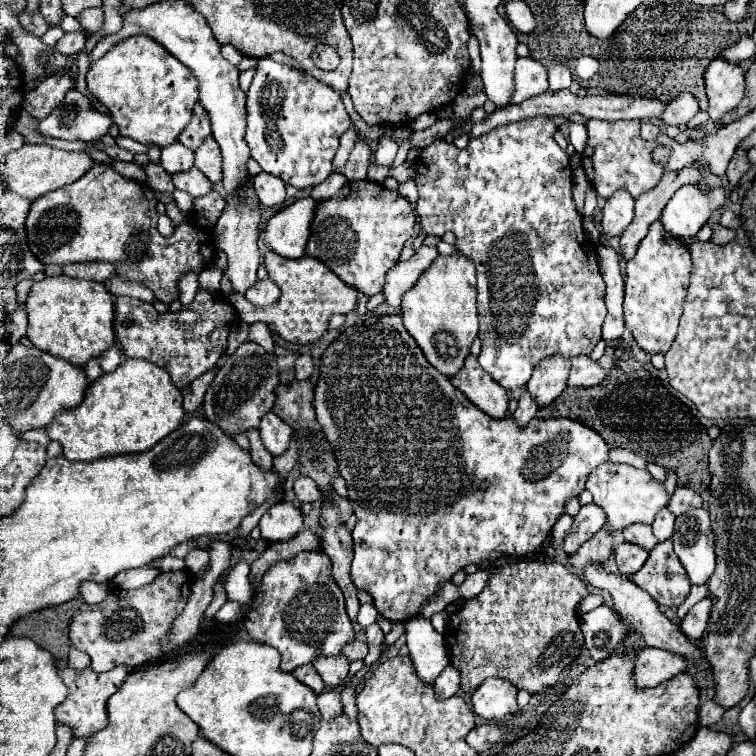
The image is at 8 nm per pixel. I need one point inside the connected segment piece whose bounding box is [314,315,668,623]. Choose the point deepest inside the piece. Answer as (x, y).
(435, 484)

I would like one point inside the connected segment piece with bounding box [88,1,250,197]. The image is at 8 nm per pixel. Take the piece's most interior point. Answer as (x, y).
(185, 33)

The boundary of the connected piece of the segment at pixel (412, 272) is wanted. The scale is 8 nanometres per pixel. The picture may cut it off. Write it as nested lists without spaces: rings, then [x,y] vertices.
[[[420,247],[408,261],[396,263],[386,275],[384,285],[386,303],[392,307],[400,307],[404,293],[410,291],[412,285],[416,285],[420,275],[434,263],[436,257],[438,257],[436,247]]]

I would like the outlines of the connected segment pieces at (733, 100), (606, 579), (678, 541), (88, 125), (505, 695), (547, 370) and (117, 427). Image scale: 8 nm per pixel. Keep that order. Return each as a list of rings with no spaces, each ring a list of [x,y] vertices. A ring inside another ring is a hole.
[[[714,59],[704,75],[706,93],[710,101],[708,115],[712,121],[720,121],[732,113],[744,99],[744,69],[728,65],[722,59]]]
[[[588,563],[582,571],[582,579],[586,583],[590,583],[592,587],[596,589],[606,589],[610,591],[612,599],[614,599],[614,607],[616,611],[620,611],[624,615],[624,619],[628,619],[628,623],[632,623],[632,631],[634,633],[640,633],[644,637],[644,641],[650,645],[650,647],[658,647],[658,649],[664,649],[664,651],[670,651],[670,653],[676,653],[680,657],[686,657],[694,663],[702,663],[706,661],[706,657],[702,655],[702,651],[690,643],[684,635],[680,635],[678,631],[678,625],[672,625],[658,609],[658,603],[644,591],[640,589],[636,583],[632,583],[628,577],[624,575],[612,575],[604,569],[604,565],[600,563]]]
[[[690,509],[676,517],[674,551],[692,585],[702,585],[714,573],[714,533],[706,509]]]
[[[70,89],[60,107],[56,107],[56,111],[52,111],[46,119],[38,121],[36,131],[44,137],[94,143],[108,133],[110,123],[112,119],[96,111],[88,97],[76,89]]]
[[[486,679],[474,693],[472,693],[472,709],[476,715],[498,721],[518,711],[516,705],[518,689],[506,679]]]
[[[560,357],[544,359],[544,363],[536,367],[526,389],[538,407],[548,407],[552,401],[560,397],[560,393],[566,389],[568,371],[570,371],[570,361]]]
[[[124,359],[116,371],[90,383],[78,407],[58,411],[46,431],[52,441],[62,445],[66,459],[92,461],[106,455],[148,451],[178,429],[182,419],[182,393],[170,381],[168,371],[144,359]]]

